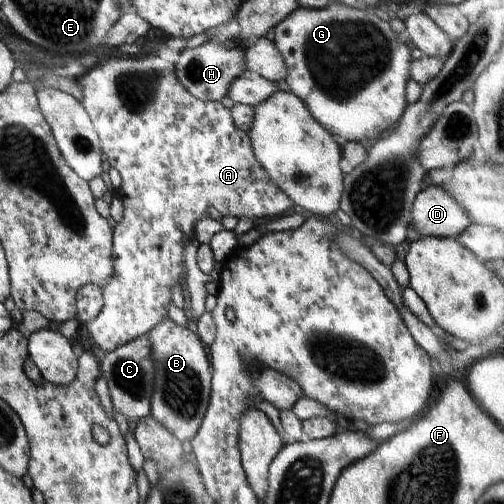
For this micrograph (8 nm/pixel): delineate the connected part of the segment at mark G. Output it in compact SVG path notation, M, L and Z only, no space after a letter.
M331 3L324 9L299 7L275 27L274 46L284 64L284 81L300 98L308 111L334 138L340 142L364 142L378 138L384 130L398 123L407 106L406 84L412 64L411 46L404 37L394 33L389 22L378 18L373 10L350 8Z

